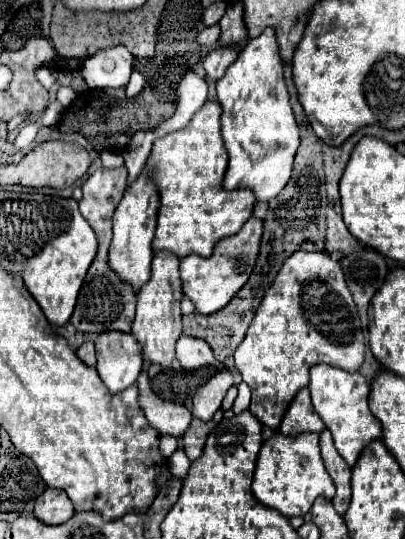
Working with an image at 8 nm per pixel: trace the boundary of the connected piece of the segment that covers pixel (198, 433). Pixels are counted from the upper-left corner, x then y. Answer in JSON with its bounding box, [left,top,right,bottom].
[183,409,223,461]

